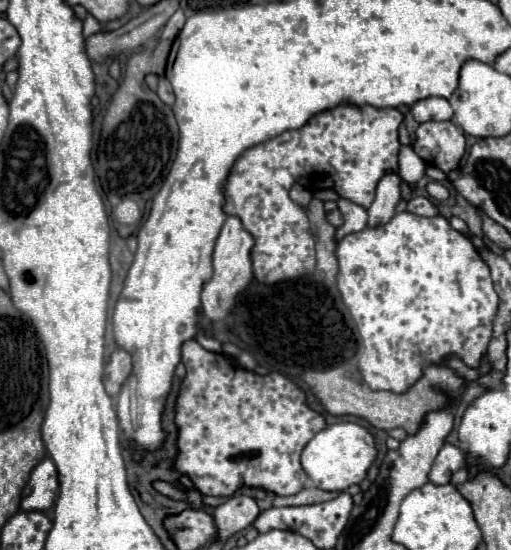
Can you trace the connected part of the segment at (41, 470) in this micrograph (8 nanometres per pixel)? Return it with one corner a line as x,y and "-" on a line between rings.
50,458
36,464
30,480
22,492
22,510
48,510
54,504
58,492
58,472

